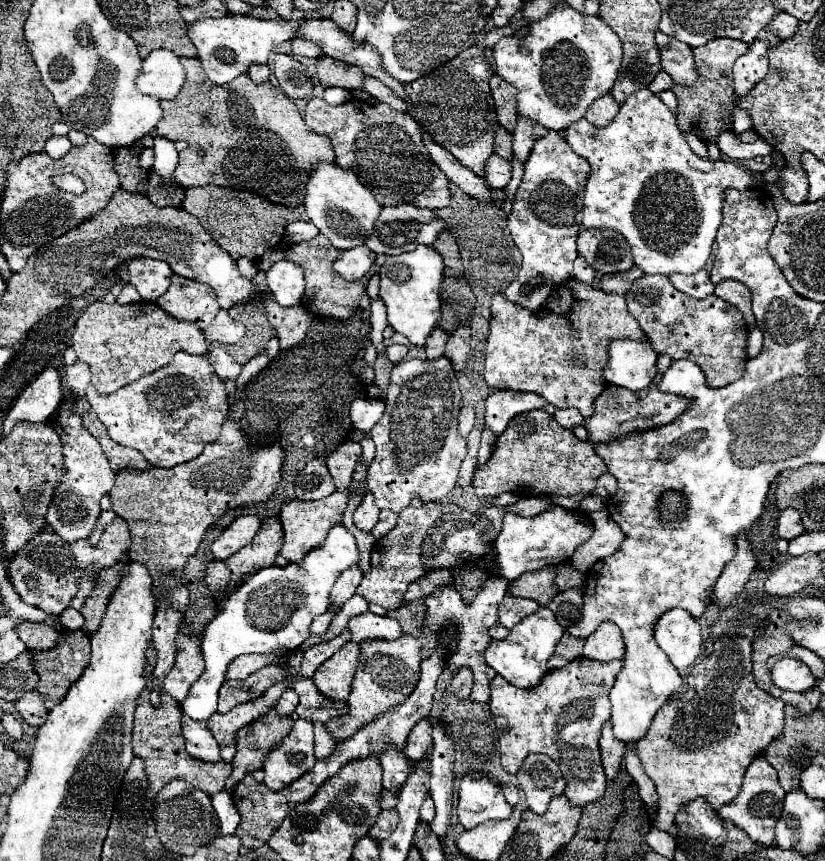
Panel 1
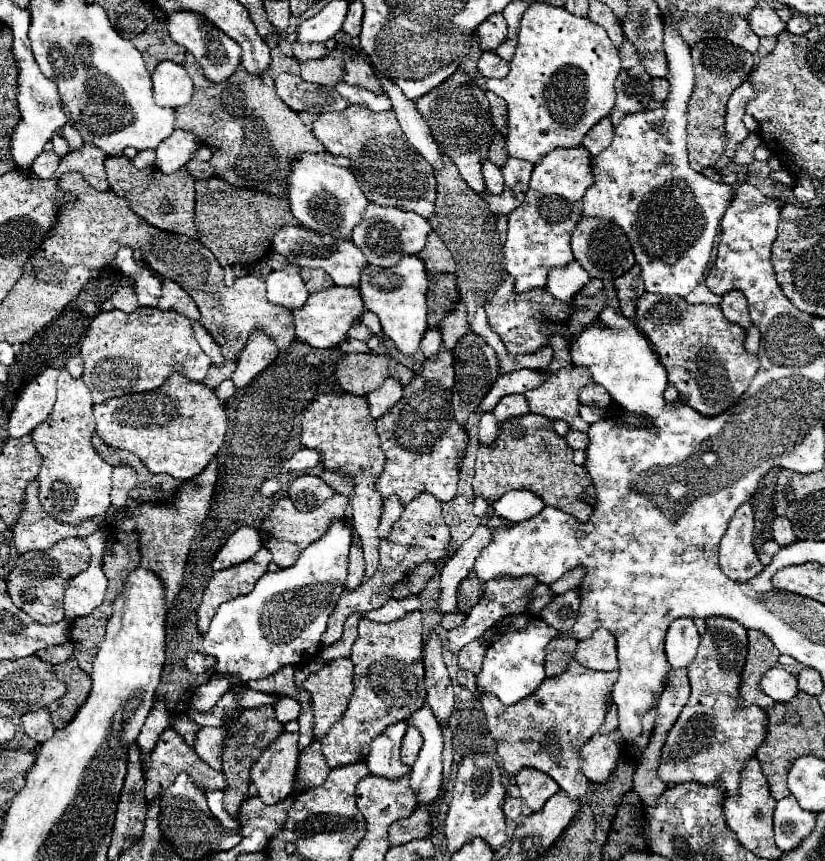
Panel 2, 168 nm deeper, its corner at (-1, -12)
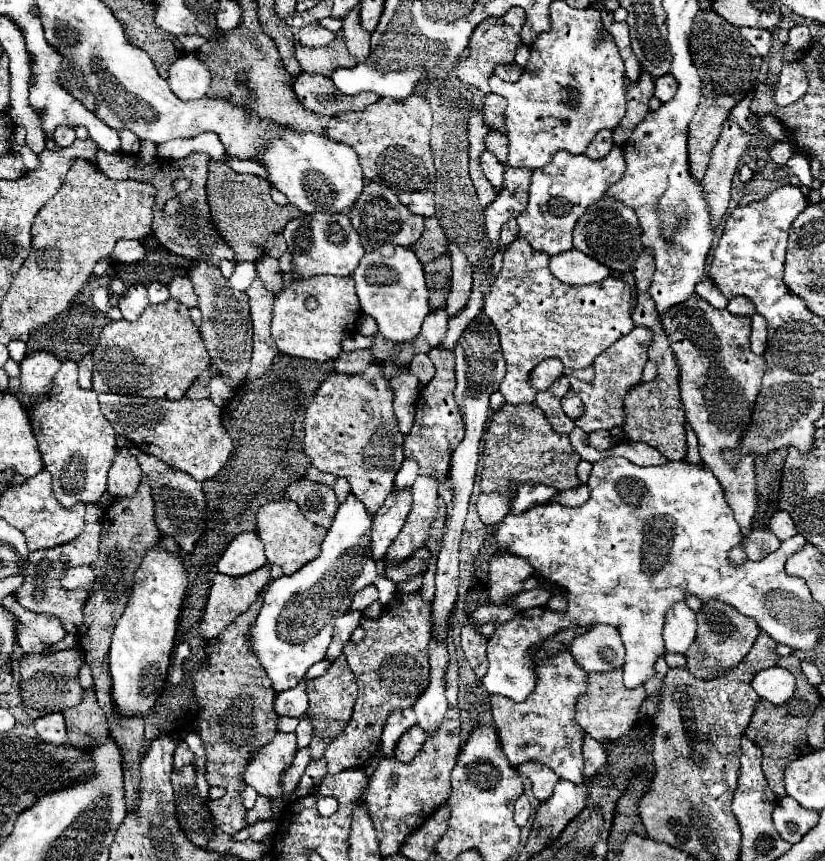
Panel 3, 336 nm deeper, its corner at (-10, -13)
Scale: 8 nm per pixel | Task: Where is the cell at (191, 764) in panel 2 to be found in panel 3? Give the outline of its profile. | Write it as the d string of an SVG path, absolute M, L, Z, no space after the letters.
M181 740L179 744L177 744L177 750L175 750L175 768L179 768L179 766L185 766L185 764L193 764L193 752L189 750L189 746Z

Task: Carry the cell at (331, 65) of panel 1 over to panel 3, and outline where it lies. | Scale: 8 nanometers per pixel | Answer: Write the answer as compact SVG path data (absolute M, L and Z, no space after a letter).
M337 34L329 46L321 46L321 48L307 48L295 42L295 56L303 72L311 72L311 74L331 76L331 72L337 68L355 66L355 58L349 54L345 46L345 38L341 34Z

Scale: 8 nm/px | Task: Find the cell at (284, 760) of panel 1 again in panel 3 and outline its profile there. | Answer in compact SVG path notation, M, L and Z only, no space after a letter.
M277 732L275 738L265 744L261 750L257 750L251 760L247 762L241 778L245 784L253 786L257 790L257 794L261 796L267 796L267 798L279 798L281 796L281 774L291 766L293 758L295 758L295 752L297 752L297 736L295 734L283 734L283 732Z

